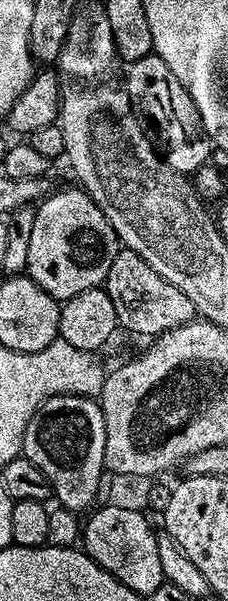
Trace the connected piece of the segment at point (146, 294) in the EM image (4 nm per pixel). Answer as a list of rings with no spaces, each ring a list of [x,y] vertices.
[[[128,249],[118,250],[115,261],[111,261],[103,289],[111,297],[111,305],[115,305],[118,324],[137,335],[156,337],[184,323],[194,322],[197,315],[195,305],[191,305],[191,297],[187,297],[183,289],[175,289],[175,285],[159,277],[159,273],[139,257],[139,253]]]

